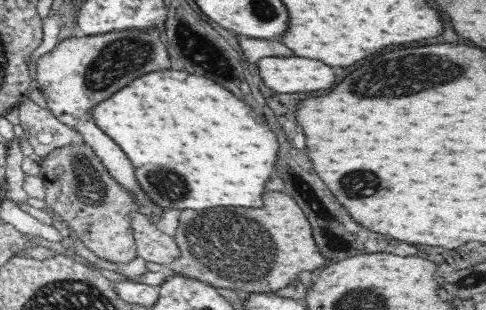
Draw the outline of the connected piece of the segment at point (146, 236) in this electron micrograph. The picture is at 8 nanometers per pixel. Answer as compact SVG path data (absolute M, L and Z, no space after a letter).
M134 211L131 214L131 225L137 256L166 267L179 255L174 237L161 232L146 215Z

